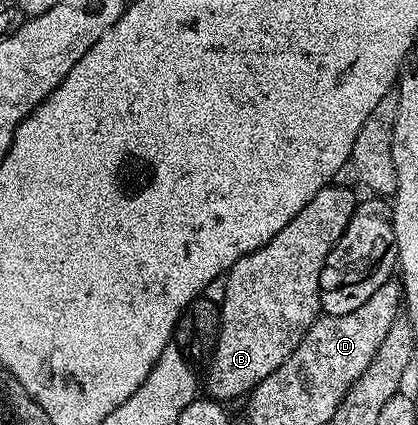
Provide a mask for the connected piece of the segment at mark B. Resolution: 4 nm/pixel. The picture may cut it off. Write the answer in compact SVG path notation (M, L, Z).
M341 183L327 185L270 243L266 243L258 251L238 259L234 267L226 274L225 299L219 304L220 307L220 334L216 350L212 360L206 366L208 372L208 393L209 398L221 403L228 403L231 397L243 398L252 392L266 375L274 375L282 363L286 363L288 356L295 351L298 343L306 335L306 331L321 316L320 307L320 276L322 267L328 258L328 252L333 245L342 239L350 219L354 215L358 204L358 197L355 197L346 186Z

